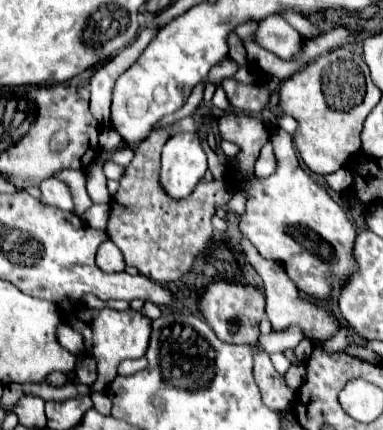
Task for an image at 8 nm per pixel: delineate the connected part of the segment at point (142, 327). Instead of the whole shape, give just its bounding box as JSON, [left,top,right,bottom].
[68,302,150,392]

